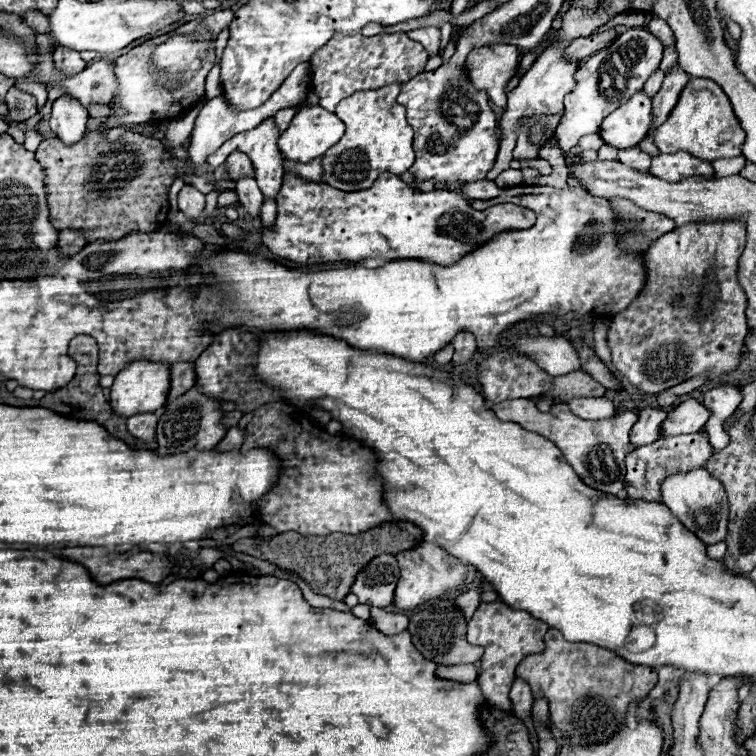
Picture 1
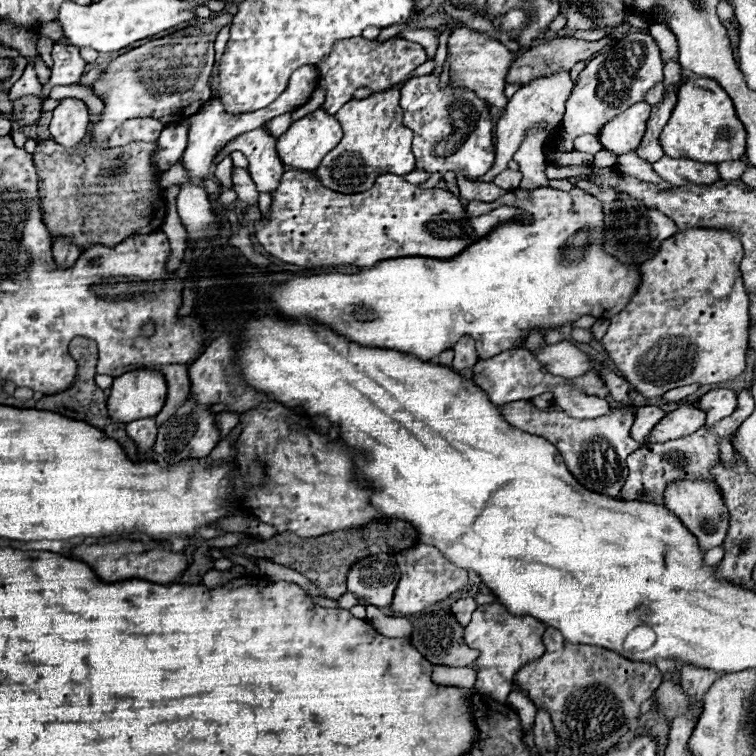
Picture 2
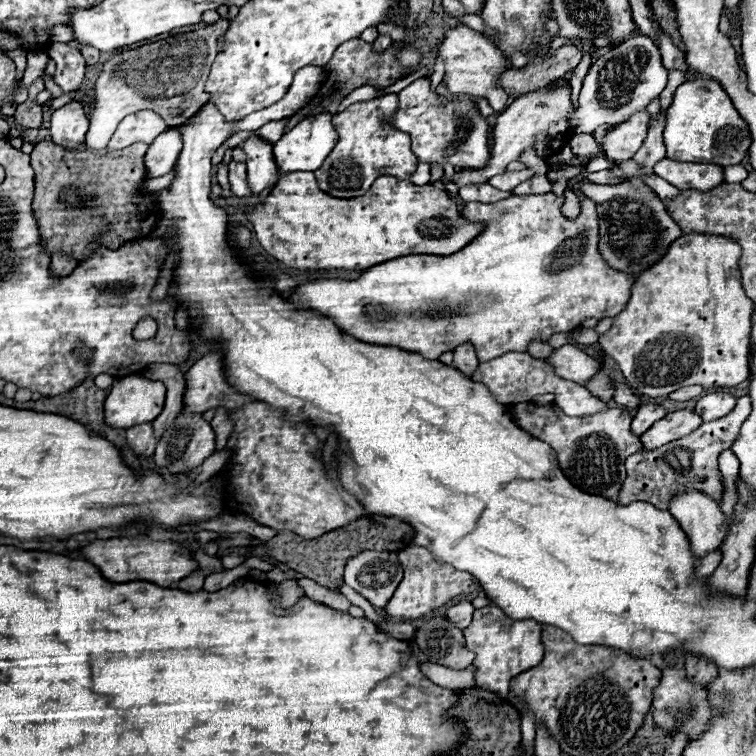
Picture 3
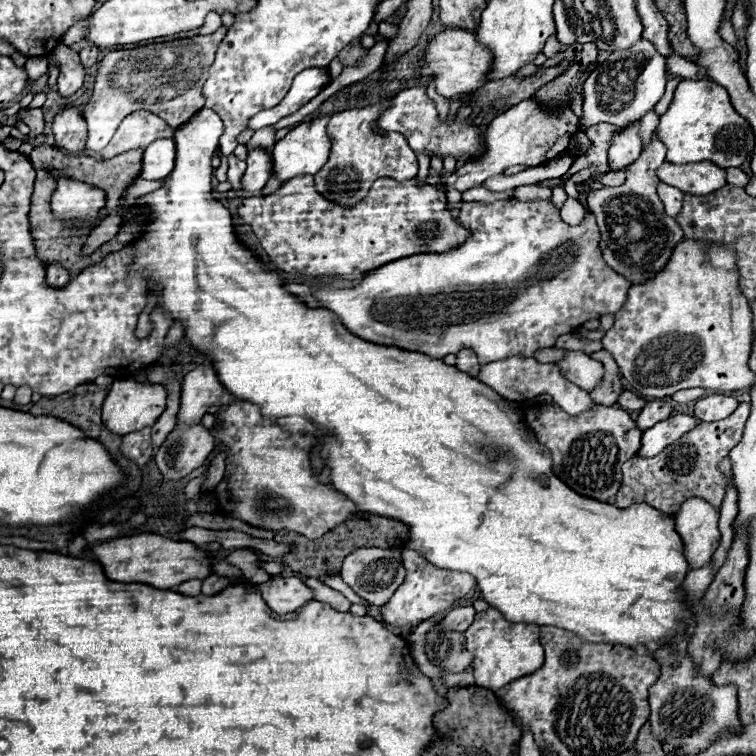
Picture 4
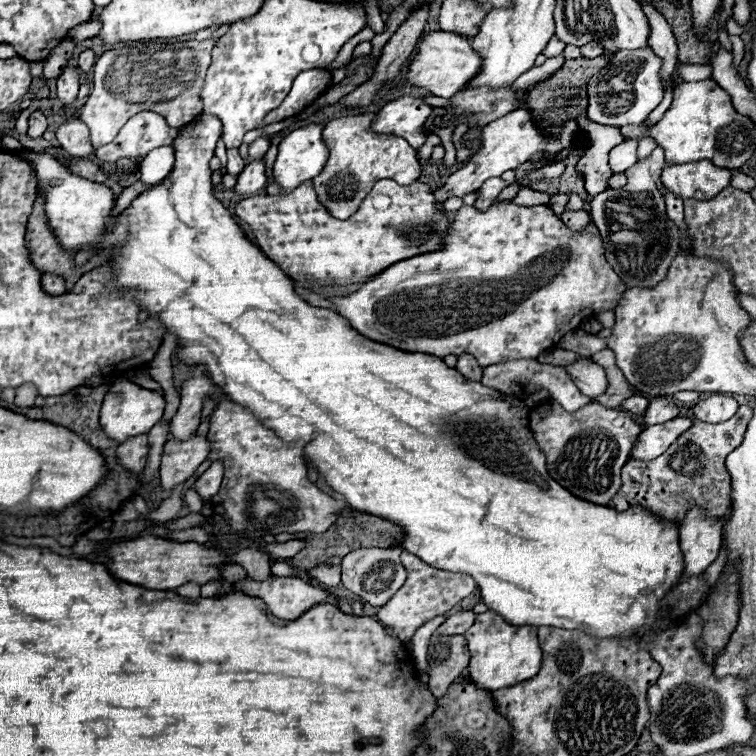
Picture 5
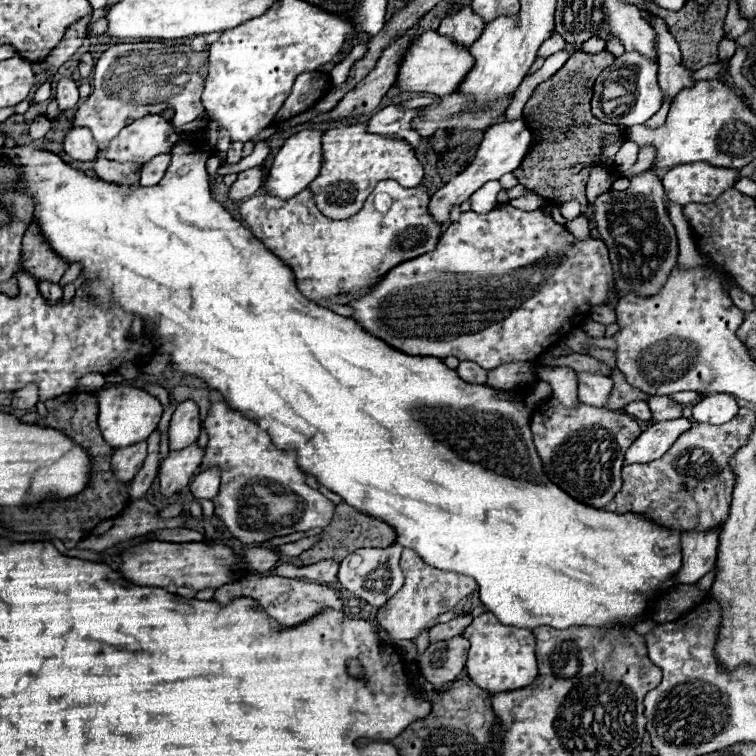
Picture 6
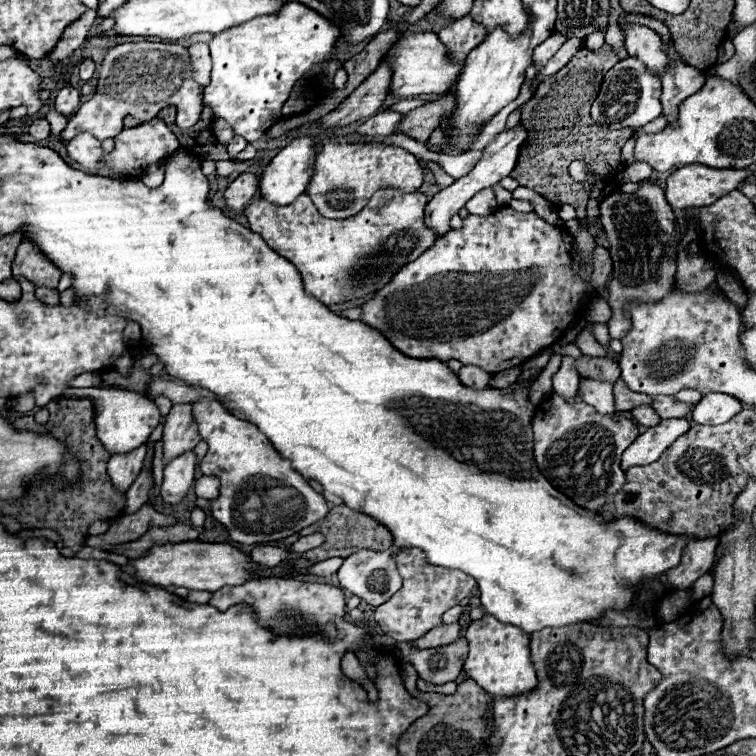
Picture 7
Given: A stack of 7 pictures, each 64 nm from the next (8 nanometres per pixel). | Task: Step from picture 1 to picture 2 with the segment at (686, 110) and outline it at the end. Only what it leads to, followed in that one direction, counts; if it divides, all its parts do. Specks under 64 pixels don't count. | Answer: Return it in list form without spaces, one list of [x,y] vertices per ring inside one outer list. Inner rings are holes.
[[[698,78],[680,86],[672,116],[660,132],[660,146],[664,154],[672,158],[684,156],[698,162],[718,164],[744,156],[746,130],[734,112],[730,96],[714,80]]]

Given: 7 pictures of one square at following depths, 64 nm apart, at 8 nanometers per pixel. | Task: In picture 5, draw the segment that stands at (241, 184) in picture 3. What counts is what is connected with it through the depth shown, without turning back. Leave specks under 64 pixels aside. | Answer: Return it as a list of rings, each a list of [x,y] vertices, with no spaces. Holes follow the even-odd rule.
[[[228,150],[228,166],[226,166],[226,168],[228,168],[228,174],[236,178],[236,176],[244,170],[244,166],[246,166],[246,164],[244,164],[244,160],[240,158],[238,150]]]

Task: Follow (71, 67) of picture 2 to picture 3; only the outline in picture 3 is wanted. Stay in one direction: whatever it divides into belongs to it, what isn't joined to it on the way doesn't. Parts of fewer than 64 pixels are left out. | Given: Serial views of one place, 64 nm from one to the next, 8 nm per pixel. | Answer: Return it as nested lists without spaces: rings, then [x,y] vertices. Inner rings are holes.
[[[52,42],[52,46],[48,48],[48,56],[56,62],[54,82],[64,92],[80,88],[80,84],[84,80],[84,72],[86,72],[86,62],[84,62],[80,50],[72,48],[70,44]]]

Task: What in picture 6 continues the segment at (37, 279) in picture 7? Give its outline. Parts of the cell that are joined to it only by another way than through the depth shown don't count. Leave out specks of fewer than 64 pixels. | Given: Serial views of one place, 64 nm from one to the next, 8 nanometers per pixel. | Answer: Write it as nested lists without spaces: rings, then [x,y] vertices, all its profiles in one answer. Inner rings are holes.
[[[36,220],[30,222],[24,242],[22,242],[22,266],[30,274],[34,274],[38,280],[50,280],[50,282],[60,282],[62,274],[68,270],[68,262],[62,260],[48,240],[44,238],[40,226]]]

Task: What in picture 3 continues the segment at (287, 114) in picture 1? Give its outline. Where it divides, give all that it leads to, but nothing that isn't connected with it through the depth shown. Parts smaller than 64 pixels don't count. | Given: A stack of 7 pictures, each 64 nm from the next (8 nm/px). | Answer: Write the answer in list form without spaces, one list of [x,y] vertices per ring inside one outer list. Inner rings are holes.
[[[288,118],[278,120],[278,122],[270,122],[270,124],[266,124],[266,126],[262,126],[262,128],[258,130],[258,136],[260,136],[260,138],[266,138],[268,142],[274,144],[274,142],[284,134],[286,124],[288,124]]]

